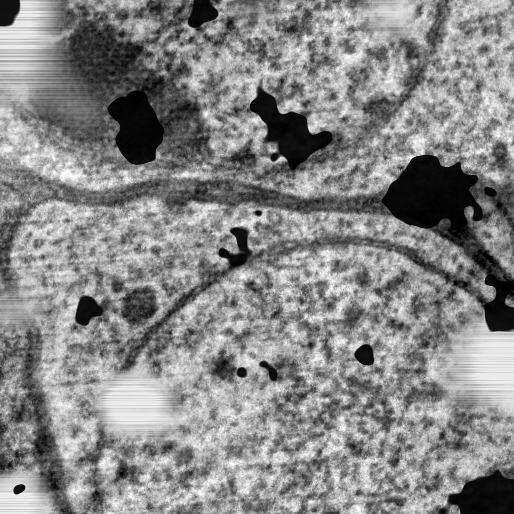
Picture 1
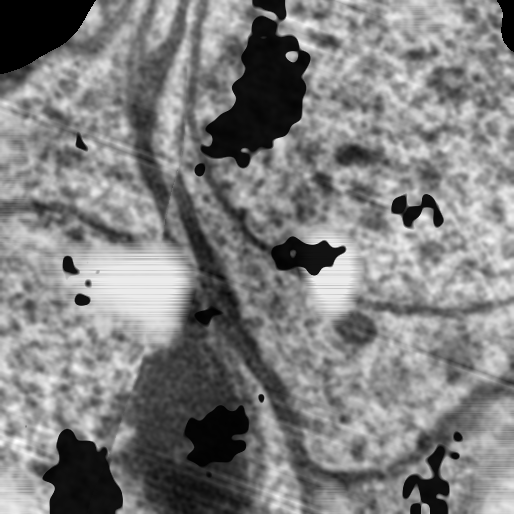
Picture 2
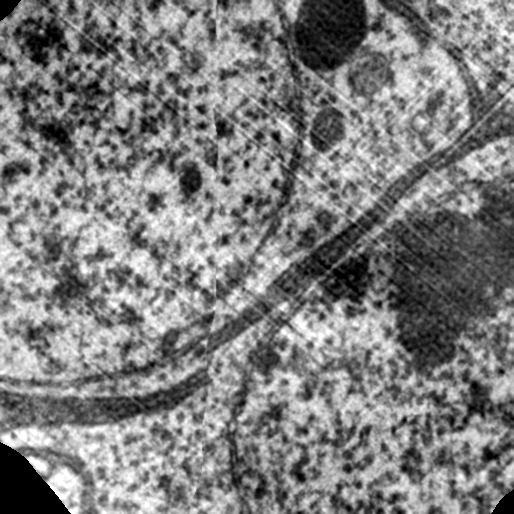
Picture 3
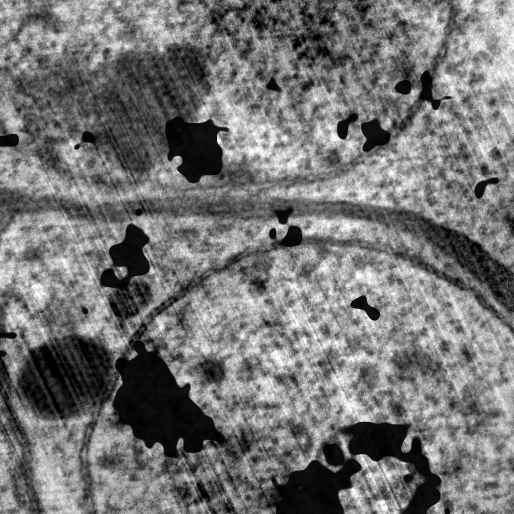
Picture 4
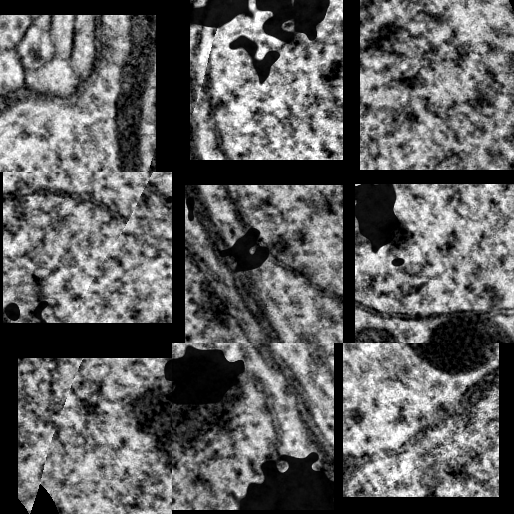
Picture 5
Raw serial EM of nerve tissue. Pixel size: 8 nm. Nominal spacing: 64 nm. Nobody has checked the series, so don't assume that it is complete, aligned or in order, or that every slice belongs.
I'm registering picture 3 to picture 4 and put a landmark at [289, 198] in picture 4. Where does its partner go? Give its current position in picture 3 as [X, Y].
[271, 307]

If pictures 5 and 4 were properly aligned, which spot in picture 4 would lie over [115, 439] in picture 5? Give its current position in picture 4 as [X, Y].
[176, 21]

